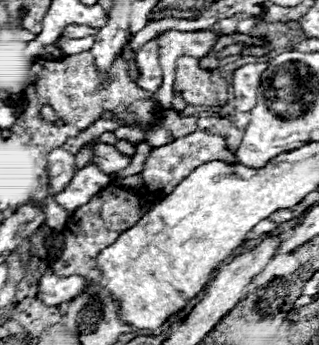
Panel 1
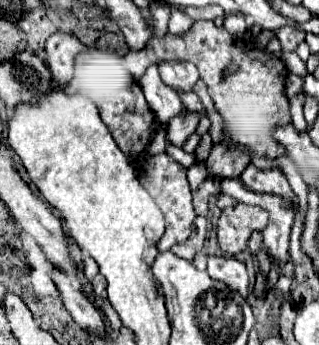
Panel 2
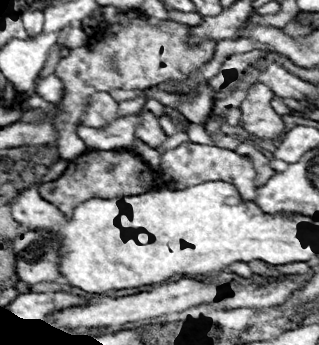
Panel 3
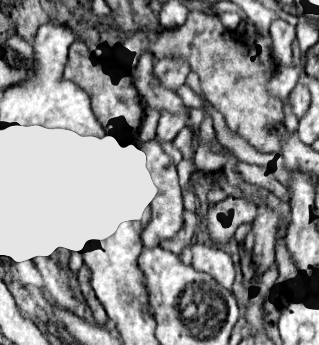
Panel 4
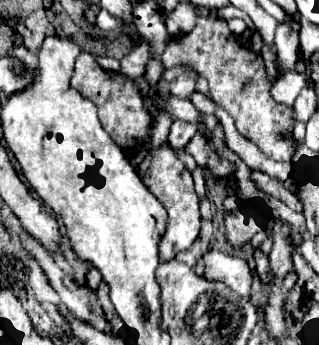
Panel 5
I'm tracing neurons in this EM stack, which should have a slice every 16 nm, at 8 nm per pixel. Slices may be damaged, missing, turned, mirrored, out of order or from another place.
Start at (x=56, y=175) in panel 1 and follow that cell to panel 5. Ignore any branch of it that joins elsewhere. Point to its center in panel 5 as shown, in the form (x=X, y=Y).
(x=181, y=81)

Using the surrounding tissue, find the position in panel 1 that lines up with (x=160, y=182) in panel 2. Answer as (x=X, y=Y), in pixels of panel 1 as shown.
(x=168, y=172)

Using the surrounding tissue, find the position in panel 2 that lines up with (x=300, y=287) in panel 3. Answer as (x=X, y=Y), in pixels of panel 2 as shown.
(x=97, y=331)

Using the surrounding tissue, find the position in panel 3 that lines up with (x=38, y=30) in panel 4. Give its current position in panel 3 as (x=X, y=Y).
(x=15, y=220)

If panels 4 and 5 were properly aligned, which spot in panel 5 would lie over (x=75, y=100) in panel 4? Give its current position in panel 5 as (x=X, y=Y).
(x=81, y=108)

